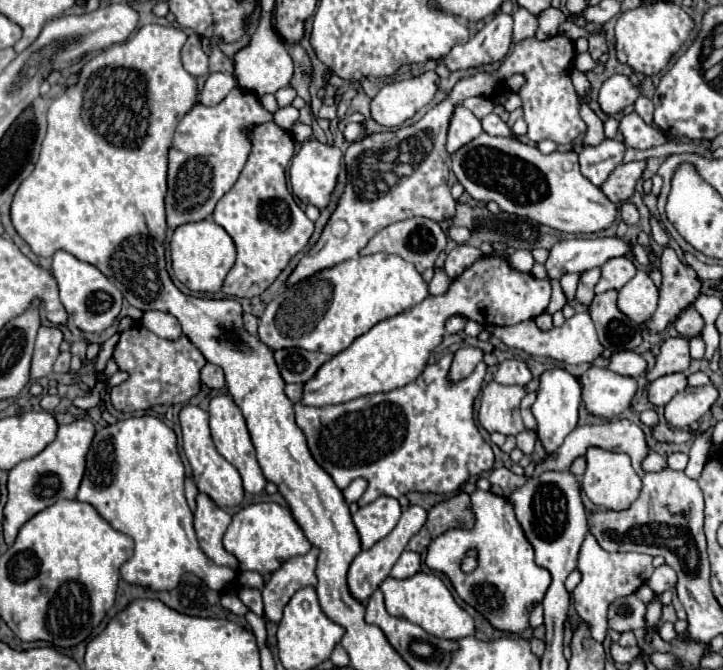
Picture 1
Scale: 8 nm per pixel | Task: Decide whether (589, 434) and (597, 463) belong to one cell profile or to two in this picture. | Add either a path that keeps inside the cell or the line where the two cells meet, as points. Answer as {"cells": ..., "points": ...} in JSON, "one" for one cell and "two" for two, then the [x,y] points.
{"cells":"two","points":[[585,456],[590,447],[616,453],[626,453],[630,457],[631,464],[634,466],[636,473],[641,478]]}

